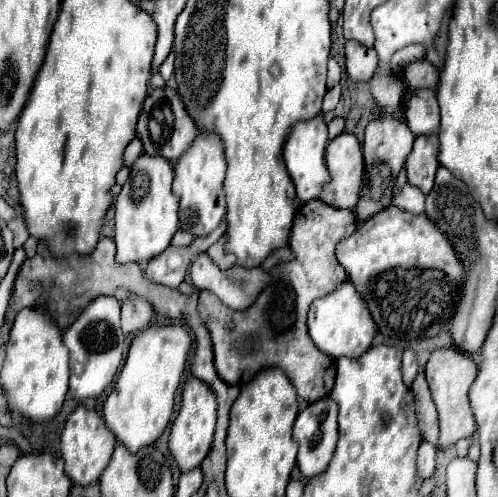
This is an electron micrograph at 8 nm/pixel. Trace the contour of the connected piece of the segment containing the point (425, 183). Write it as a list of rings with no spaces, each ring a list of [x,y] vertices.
[[[416,136],[414,148],[406,158],[406,176],[408,184],[420,188],[424,194],[428,194],[434,186],[434,174],[438,170],[438,138],[436,136]]]

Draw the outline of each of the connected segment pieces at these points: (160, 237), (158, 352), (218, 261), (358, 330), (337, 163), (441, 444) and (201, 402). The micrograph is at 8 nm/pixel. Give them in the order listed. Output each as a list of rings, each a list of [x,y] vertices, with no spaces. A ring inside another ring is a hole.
[[[142,154],[130,166],[130,186],[122,186],[114,204],[114,242],[118,262],[146,262],[170,246],[172,236],[178,230],[178,198],[172,194],[172,180],[172,164],[164,158]]]
[[[148,326],[138,332],[130,344],[126,362],[118,380],[104,402],[104,422],[114,432],[116,440],[128,448],[128,452],[138,452],[144,446],[156,442],[156,438],[166,430],[174,398],[180,384],[180,374],[184,372],[192,338],[184,326]]]
[[[222,236],[216,244],[212,244],[206,254],[208,254],[208,256],[212,258],[212,262],[214,262],[216,266],[220,266],[222,270],[232,268],[232,266],[236,264],[236,256],[232,256],[232,254],[226,252],[226,236]]]
[[[346,280],[342,282],[334,292],[318,298],[308,312],[308,334],[312,338],[312,342],[318,346],[320,352],[332,356],[332,358],[340,358],[340,356],[362,356],[370,344],[372,338],[376,334],[376,324],[362,300],[362,296],[358,294],[356,286]]]
[[[340,134],[328,142],[324,158],[330,182],[324,184],[318,198],[332,208],[352,210],[358,204],[364,176],[360,142],[352,134]]]
[[[440,348],[434,350],[428,364],[426,364],[426,380],[430,386],[432,400],[438,410],[438,424],[440,424],[440,438],[438,438],[438,450],[446,450],[454,446],[462,438],[470,438],[476,432],[474,414],[468,402],[468,392],[472,382],[476,380],[476,364],[472,356],[466,352],[454,350],[454,348]]]
[[[190,378],[186,384],[184,384],[184,390],[182,390],[182,404],[180,404],[180,410],[178,410],[178,416],[172,424],[172,430],[170,430],[170,442],[168,442],[168,448],[174,456],[174,460],[178,462],[178,468],[182,472],[188,472],[188,470],[194,470],[202,464],[204,456],[208,454],[210,446],[212,446],[212,436],[214,436],[214,428],[216,428],[216,396],[214,392],[208,388],[208,384],[196,380],[196,378]]]

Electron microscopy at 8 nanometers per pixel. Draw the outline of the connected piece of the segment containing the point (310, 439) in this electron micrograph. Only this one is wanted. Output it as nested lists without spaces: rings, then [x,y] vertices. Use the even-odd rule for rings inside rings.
[[[330,396],[308,404],[298,414],[298,418],[294,422],[294,440],[300,442],[298,468],[306,478],[318,476],[330,464],[334,448],[336,448],[336,440],[338,440],[338,422],[336,422],[336,418],[338,418],[338,408],[336,408],[336,402]]]

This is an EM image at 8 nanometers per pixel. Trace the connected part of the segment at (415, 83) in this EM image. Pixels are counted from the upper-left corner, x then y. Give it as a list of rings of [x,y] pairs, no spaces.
[[[414,60],[404,68],[403,75],[407,86],[411,89],[436,90],[438,86],[438,72],[428,60]]]

